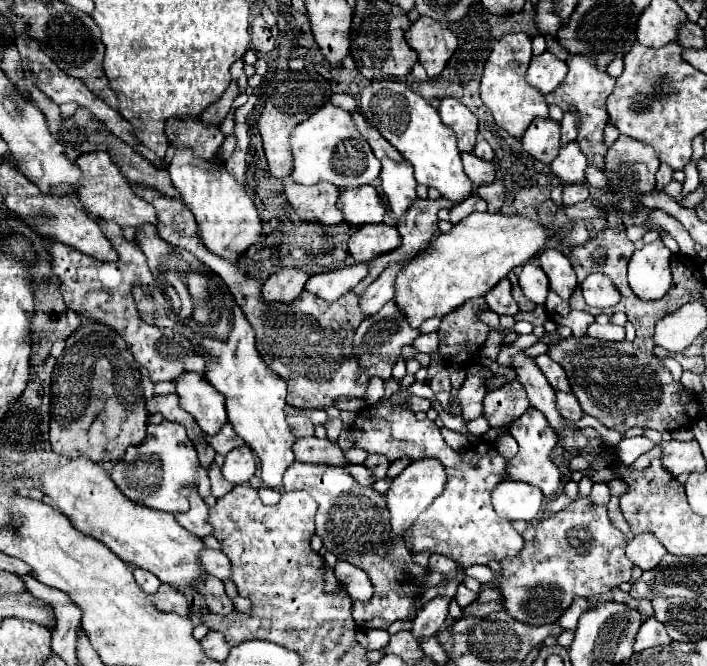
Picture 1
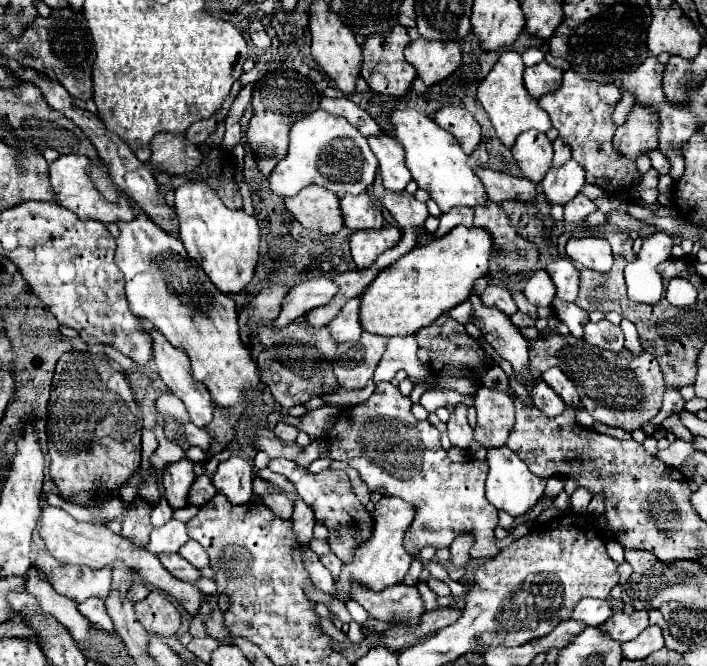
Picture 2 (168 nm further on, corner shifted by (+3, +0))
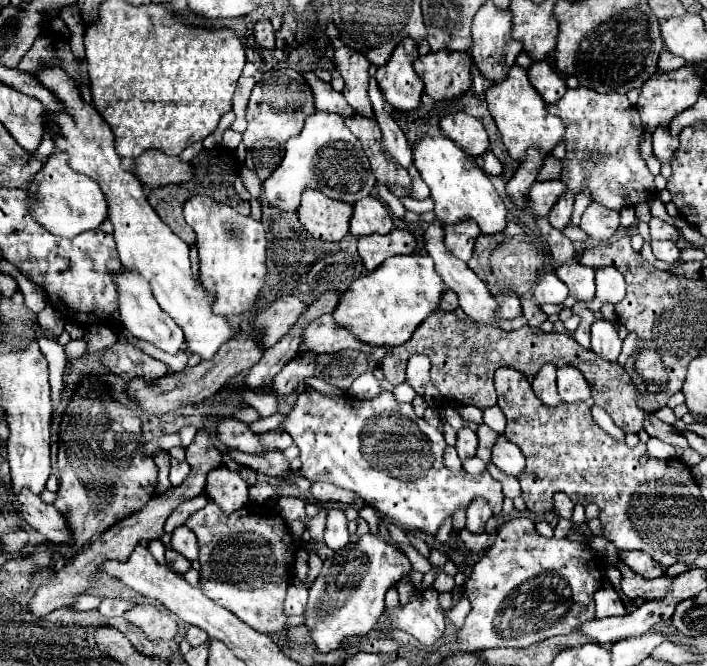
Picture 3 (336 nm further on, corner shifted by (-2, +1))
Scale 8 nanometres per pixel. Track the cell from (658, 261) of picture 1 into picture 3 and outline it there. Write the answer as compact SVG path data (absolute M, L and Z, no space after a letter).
M651 241L653 255L665 263L675 263L679 259L679 249L673 241Z

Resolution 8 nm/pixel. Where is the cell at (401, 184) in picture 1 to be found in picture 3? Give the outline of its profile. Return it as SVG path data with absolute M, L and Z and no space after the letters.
M373 77L369 79L369 99L373 103L375 121L379 123L381 133L383 133L385 151L391 155L391 159L395 163L399 163L403 167L409 167L413 163L413 151L411 151L403 131L395 123L395 119L389 115L389 111L385 111L385 99L383 99L381 89L379 89L379 85L377 85L377 81Z

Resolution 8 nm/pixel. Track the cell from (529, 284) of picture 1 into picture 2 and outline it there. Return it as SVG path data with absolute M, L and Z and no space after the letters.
M538 270L530 278L526 278L522 292L528 298L528 302L534 306L550 306L556 296L556 288L554 288L548 272L544 272L544 270Z

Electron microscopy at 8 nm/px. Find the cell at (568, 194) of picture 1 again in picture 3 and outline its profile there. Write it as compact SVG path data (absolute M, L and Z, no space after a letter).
M591 203L583 217L581 217L581 229L595 241L609 241L615 231L619 229L619 213L607 207L601 207L599 203Z

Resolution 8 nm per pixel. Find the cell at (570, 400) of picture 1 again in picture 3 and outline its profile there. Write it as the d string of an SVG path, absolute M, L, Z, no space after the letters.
M545 363L531 383L535 395L551 407L561 403L559 393L557 393L557 385L555 385L555 371L557 371L557 367L553 367L553 363Z

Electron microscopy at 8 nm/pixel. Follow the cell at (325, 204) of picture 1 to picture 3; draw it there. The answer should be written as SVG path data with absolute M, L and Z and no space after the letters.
M305 191L301 207L297 211L303 227L323 241L341 241L349 233L349 221L353 217L353 205L327 199L317 191Z

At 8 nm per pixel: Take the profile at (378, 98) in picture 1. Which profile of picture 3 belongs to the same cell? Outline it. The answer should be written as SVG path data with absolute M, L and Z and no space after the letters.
M429 135L421 139L413 147L413 163L421 175L421 179L427 183L433 203L435 203L435 217L437 221L445 223L459 223L465 219L473 219L483 235L495 235L501 233L507 225L507 209L503 199L497 195L491 177L475 165L473 159L461 151L451 139L445 135Z

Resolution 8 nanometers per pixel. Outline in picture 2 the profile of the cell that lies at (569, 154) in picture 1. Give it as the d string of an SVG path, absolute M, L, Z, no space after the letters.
M568 160L562 166L552 166L548 170L548 174L542 180L542 190L548 202L566 204L580 192L584 184L586 184L584 168L580 168L576 160Z

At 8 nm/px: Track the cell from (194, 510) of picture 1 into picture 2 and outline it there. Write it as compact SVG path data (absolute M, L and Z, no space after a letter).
M182 458L180 462L168 464L164 472L164 494L172 510L188 506L188 492L194 482L194 472L192 472L192 462Z

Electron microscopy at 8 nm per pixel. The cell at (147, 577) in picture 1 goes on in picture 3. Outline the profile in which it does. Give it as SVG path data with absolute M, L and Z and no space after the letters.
M107 597L107 599L103 599L99 611L101 611L105 617L119 617L119 615L123 615L125 611L129 611L131 607L133 607L131 601L125 601L125 599L111 599L111 597Z

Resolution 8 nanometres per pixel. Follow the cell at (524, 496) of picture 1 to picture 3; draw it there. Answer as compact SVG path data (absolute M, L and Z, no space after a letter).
M499 435L497 439L499 441L493 445L493 459L491 461L507 475L519 477L521 471L525 469L525 457L523 457L521 449L513 441L505 439L505 435Z

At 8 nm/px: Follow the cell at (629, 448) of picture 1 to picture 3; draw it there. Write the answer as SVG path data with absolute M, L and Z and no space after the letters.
M649 439L647 449L649 449L649 455L657 457L657 459L673 459L675 457L675 447L671 447L659 439Z

